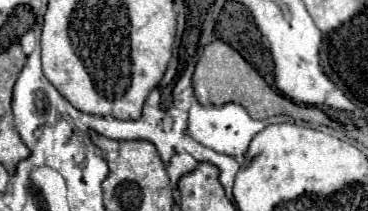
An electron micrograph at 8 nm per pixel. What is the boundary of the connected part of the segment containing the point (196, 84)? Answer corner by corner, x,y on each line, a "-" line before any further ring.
213,41
205,47
193,75
193,89
195,97
203,105
223,105
223,103
239,103
247,109
247,113
253,119
267,119
273,115
289,115
299,121
307,123
317,123
317,125
329,125
329,117
319,109
319,107
309,107
309,105
297,105
291,99
275,93
265,79
225,41

